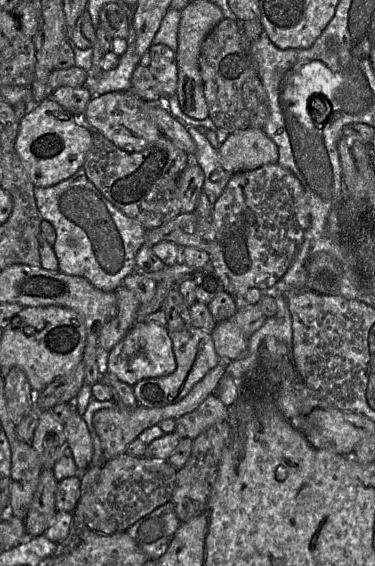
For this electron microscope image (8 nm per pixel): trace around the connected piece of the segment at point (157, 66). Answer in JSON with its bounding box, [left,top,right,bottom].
[149,44,178,97]

